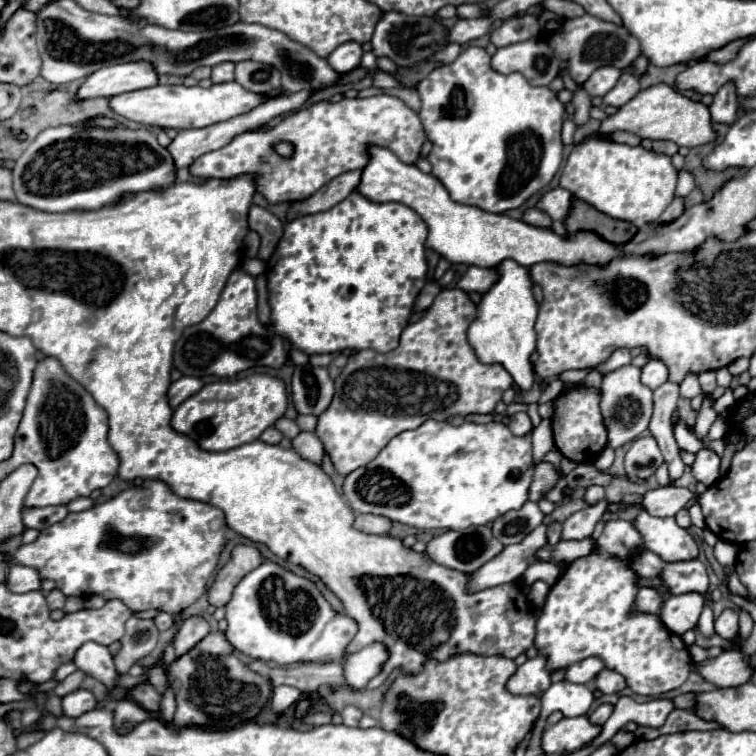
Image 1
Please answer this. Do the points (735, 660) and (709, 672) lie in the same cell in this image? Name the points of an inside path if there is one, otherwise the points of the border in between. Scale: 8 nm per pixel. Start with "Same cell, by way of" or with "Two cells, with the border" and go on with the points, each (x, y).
Same cell, by way of (722, 660)

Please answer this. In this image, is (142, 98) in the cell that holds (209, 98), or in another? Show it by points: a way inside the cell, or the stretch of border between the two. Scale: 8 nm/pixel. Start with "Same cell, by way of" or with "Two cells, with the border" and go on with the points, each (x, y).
Same cell, by way of (175, 101)

